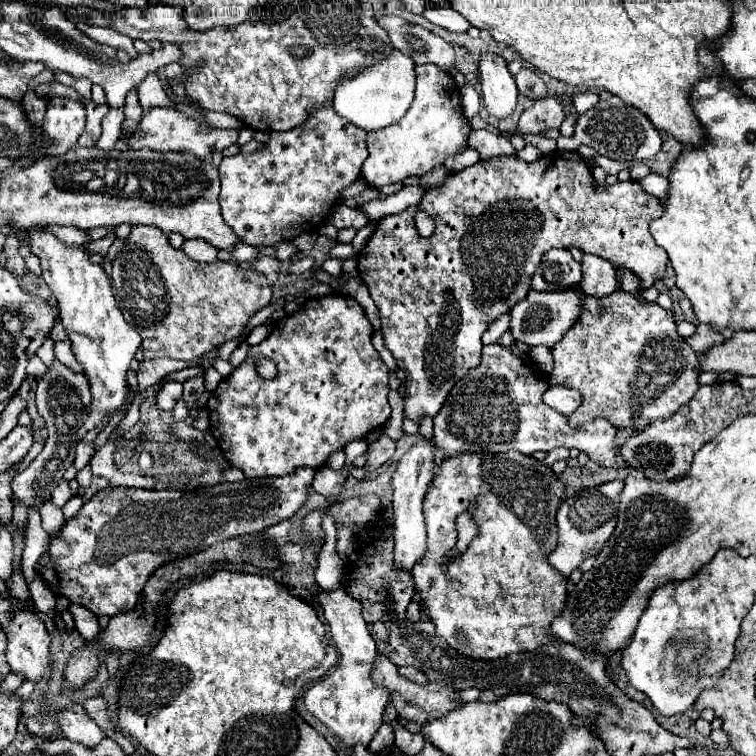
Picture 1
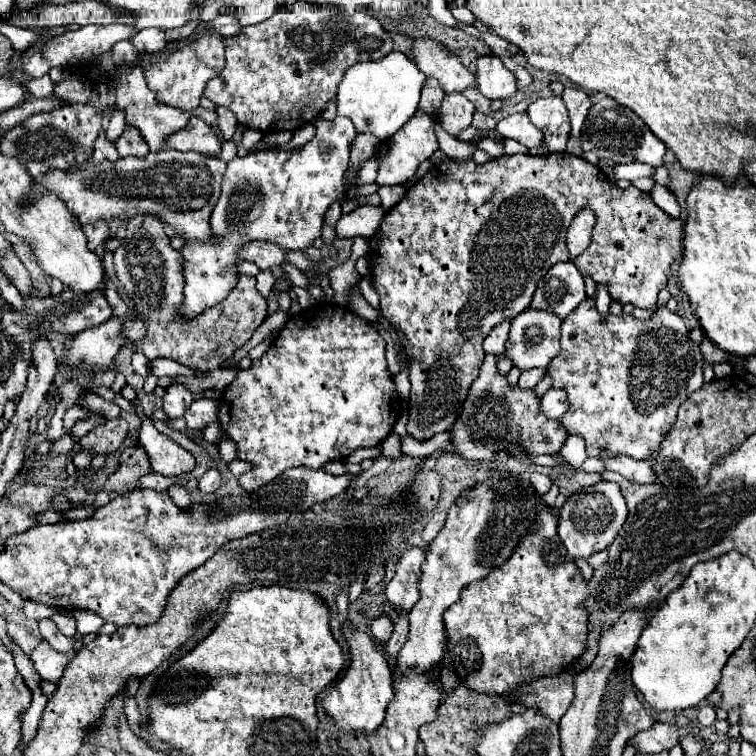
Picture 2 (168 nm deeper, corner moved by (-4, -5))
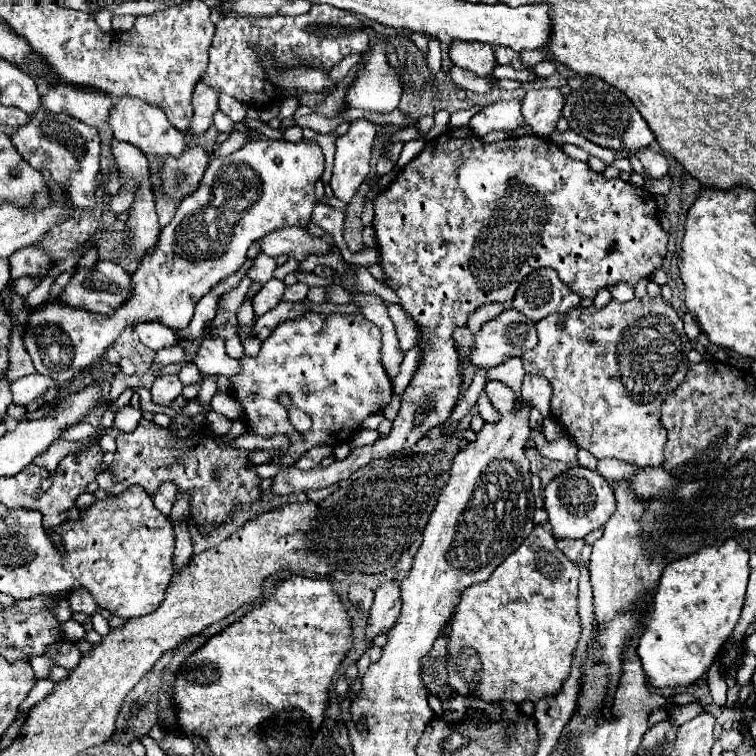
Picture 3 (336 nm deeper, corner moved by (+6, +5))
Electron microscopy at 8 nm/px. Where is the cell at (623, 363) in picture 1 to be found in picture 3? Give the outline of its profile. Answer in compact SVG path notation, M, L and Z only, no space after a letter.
M634 298L630 302L616 302L610 300L606 306L596 308L596 306L588 306L588 308L574 308L572 312L564 314L564 316L546 316L544 320L540 320L536 324L536 334L538 334L538 344L536 348L524 352L522 362L524 362L524 370L528 374L540 374L544 376L550 384L552 384L552 416L566 428L566 432L576 440L576 444L584 450L588 450L594 458L620 458L620 460L628 460L638 464L640 468L662 468L664 464L664 444L666 444L666 428L660 424L660 406L664 402L664 398L668 396L668 392L674 392L676 386L684 380L686 372L688 372L688 352L692 350L692 342L688 340L684 328L682 328L682 320L678 318L676 310L662 298Z

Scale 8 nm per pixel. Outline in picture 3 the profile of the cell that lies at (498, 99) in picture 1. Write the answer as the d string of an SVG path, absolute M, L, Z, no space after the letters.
M454 40L448 54L450 54L450 60L454 66L470 70L478 76L490 76L494 66L496 66L494 50L488 44Z

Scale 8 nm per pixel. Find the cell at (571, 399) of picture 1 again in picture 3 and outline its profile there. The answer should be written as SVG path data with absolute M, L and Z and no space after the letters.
M526 374L522 382L522 396L528 400L534 408L540 410L542 416L550 414L550 398L552 398L552 386L544 376L532 376Z

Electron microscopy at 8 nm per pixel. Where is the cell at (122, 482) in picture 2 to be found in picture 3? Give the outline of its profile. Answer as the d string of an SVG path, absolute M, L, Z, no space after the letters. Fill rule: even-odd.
M142 418L134 432L120 432L116 436L118 448L114 462L108 466L108 470L98 474L96 482L112 496L122 494L130 486L142 486L152 496L160 490L160 484L172 482L176 484L178 494L190 494L188 518L204 536L208 536L214 528L224 524L236 506L246 506L262 496L262 478L252 468L250 452L232 448L232 440L232 434L218 436L208 426L202 426L188 438L180 438L168 428L160 428L152 420ZM214 472L218 472L218 478ZM112 478L116 482L112 482Z

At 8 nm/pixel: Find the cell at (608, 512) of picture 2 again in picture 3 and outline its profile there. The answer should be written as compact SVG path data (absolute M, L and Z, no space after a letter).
M576 464L558 474L546 486L544 508L548 512L548 522L552 524L552 532L556 538L584 538L588 532L604 526L604 522L612 516L616 504L610 484L598 472Z

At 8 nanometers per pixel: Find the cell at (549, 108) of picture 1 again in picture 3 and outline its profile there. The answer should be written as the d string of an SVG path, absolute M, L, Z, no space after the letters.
M532 88L522 100L522 114L536 134L548 138L556 130L562 106L564 94L560 88Z

